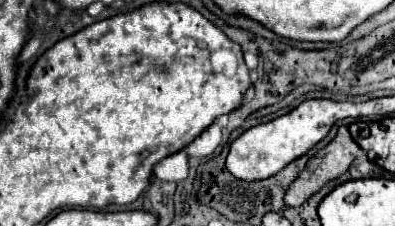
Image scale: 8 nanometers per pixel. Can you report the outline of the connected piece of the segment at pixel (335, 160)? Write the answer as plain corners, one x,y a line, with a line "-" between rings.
340,126
334,140
326,148
318,150
310,158
306,168
298,174
298,178
288,186
284,194
286,206
302,204
306,198
310,198
310,194
318,192
326,182
344,174
354,162
358,150
360,146
354,142
348,128

